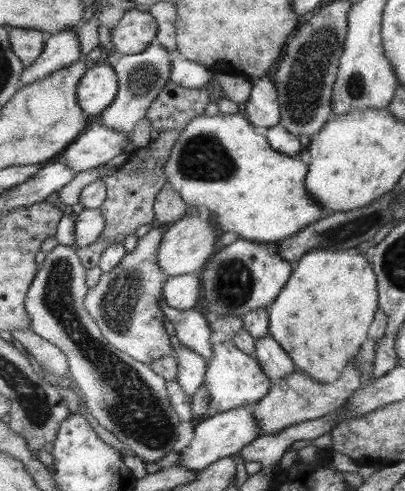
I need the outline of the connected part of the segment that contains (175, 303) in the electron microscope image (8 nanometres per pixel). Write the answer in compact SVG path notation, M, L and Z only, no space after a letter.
M199 274L169 276L163 287L163 296L169 307L191 309L198 306L201 297Z

